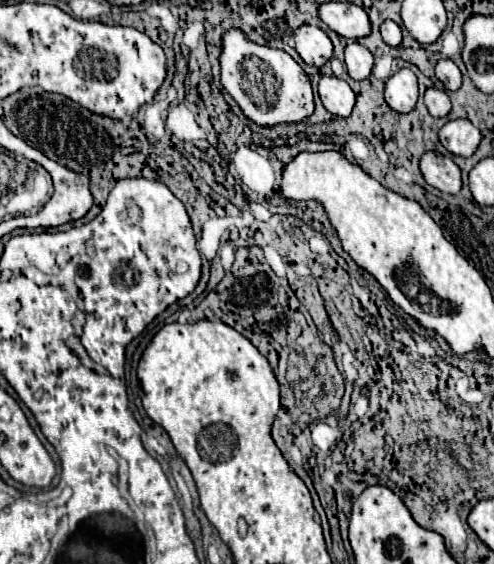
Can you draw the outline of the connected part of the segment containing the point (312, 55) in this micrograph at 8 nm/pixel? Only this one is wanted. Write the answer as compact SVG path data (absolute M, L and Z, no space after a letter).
M301 26L293 34L295 50L303 58L307 66L321 68L333 58L333 42L331 38L317 26Z

